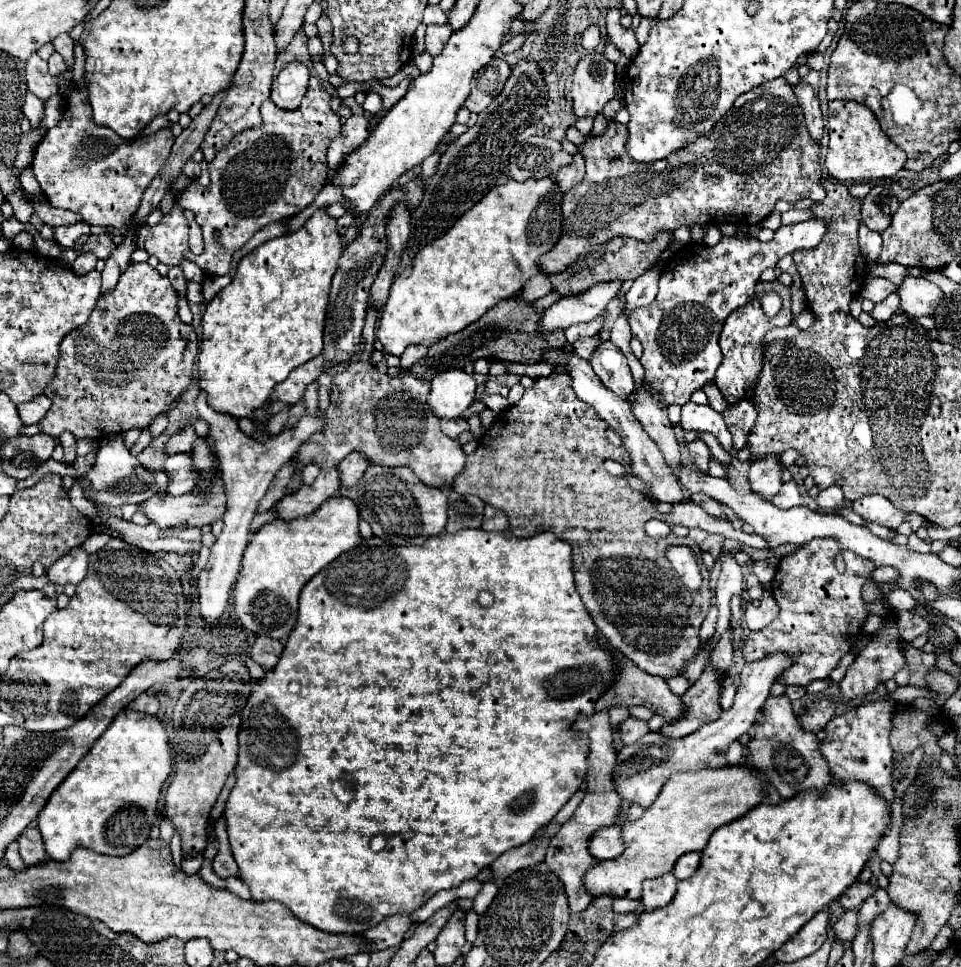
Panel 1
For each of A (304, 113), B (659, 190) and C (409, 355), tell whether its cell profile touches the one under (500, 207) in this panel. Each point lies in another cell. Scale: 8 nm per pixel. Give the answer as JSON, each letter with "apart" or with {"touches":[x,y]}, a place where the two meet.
{"A":"apart","B":{"touches":[559,236]},"C":{"touches":[415,344]}}

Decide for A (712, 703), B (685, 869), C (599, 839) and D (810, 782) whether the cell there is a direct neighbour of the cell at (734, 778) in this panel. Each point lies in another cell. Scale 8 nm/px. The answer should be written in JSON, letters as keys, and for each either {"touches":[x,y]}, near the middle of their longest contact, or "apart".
{"A":"apart","B":{"touches":[681,856]},"C":{"touches":[623,851]},"D":{"touches":[757,769]}}

